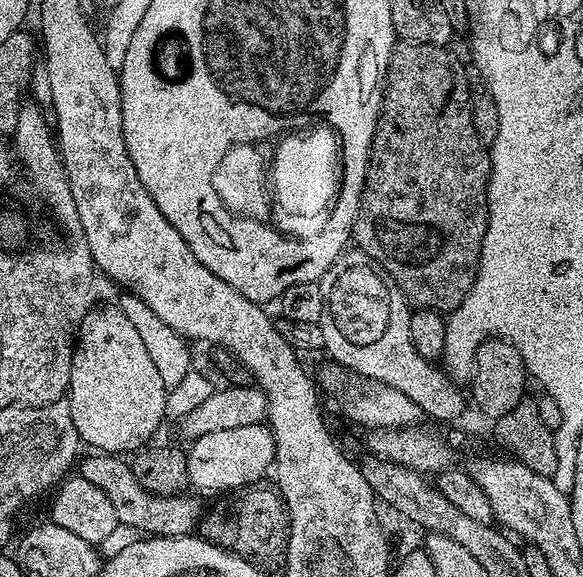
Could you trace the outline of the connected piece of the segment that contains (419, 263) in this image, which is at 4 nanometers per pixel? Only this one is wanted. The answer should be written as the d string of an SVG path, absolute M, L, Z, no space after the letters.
M404 42L392 53L392 61L388 63L386 83L382 88L382 107L380 117L374 130L374 138L368 155L368 173L364 189L360 195L360 207L356 209L354 222L354 244L361 252L365 252L383 271L387 279L398 289L409 305L416 308L429 308L441 314L452 312L464 301L470 286L476 281L476 271L480 265L482 238L488 229L488 179L492 173L492 157L489 149L480 141L474 130L474 118L469 107L468 72L464 64L447 47L439 44L414 44Z

